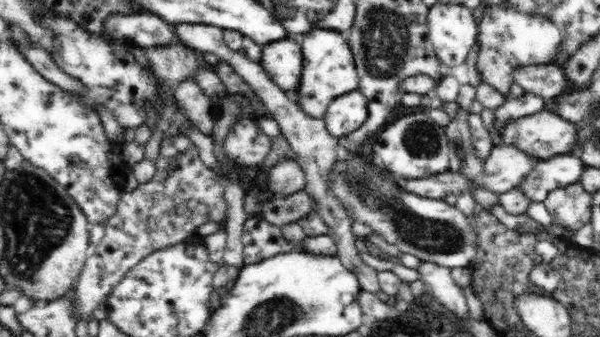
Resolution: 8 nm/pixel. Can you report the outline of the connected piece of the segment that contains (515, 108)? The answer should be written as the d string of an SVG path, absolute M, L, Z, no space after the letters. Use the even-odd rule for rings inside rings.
M525 92L518 98L507 98L495 112L495 131L500 135L512 123L543 110L544 99Z

